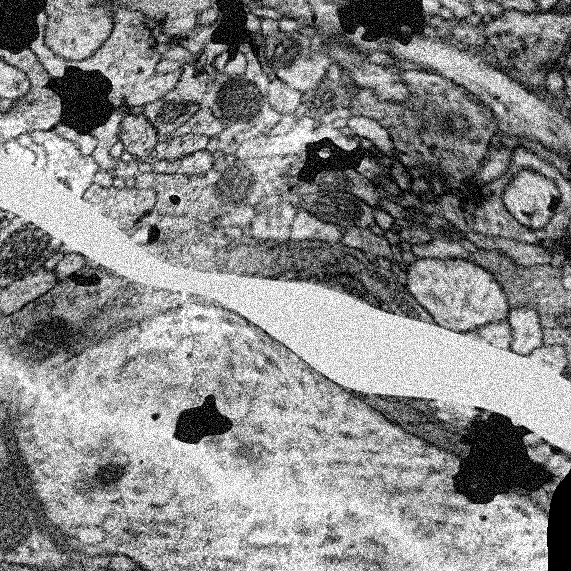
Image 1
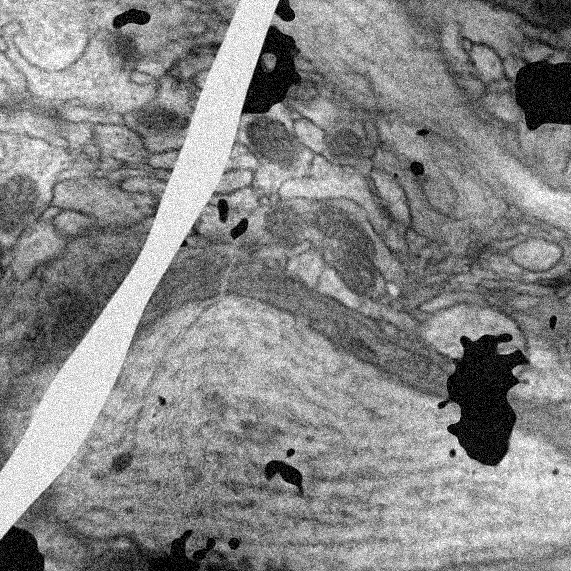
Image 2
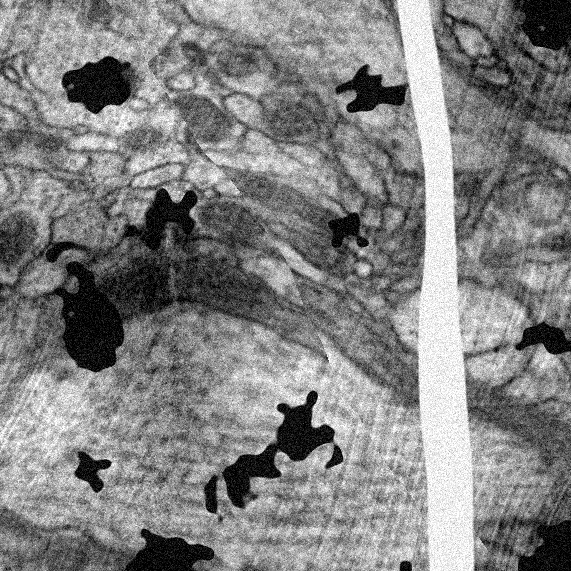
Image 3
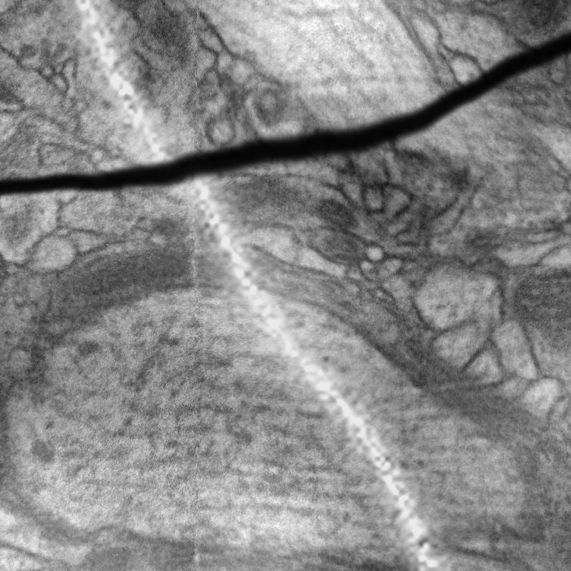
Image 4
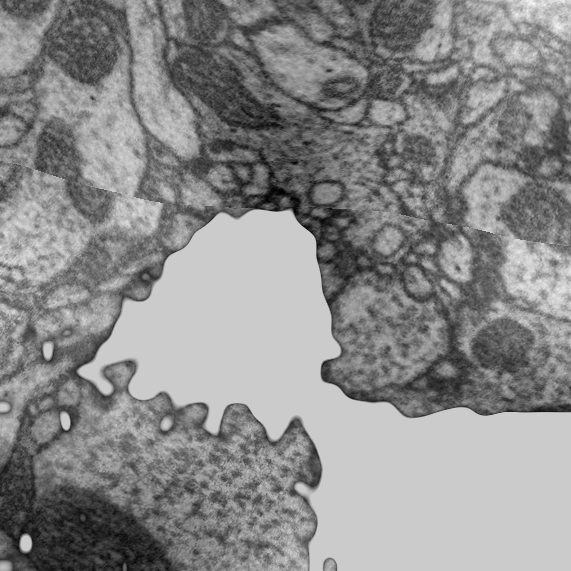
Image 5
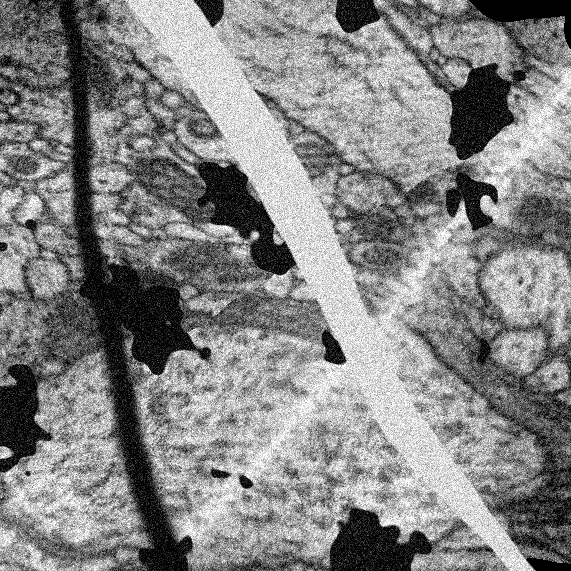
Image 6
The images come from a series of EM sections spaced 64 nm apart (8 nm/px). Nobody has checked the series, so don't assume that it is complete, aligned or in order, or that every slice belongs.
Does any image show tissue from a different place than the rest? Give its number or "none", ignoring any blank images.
5

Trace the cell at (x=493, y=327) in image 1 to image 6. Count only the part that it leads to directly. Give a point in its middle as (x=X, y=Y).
(x=526, y=353)

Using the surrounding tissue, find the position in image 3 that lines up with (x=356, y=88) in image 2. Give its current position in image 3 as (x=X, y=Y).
(x=306, y=58)

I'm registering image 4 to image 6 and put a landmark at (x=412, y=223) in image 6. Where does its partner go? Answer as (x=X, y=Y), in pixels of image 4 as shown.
(x=366, y=217)

